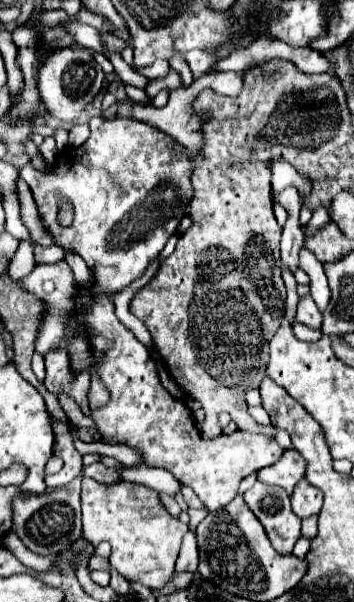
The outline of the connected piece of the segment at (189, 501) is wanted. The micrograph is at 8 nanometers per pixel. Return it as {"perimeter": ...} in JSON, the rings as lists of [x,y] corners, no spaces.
{"perimeter":[[[180,485],[180,491],[182,491],[184,501],[186,501],[186,505],[188,505],[190,509],[204,509],[204,503],[198,499],[198,495],[196,495],[196,493],[194,493],[190,487]]]}

